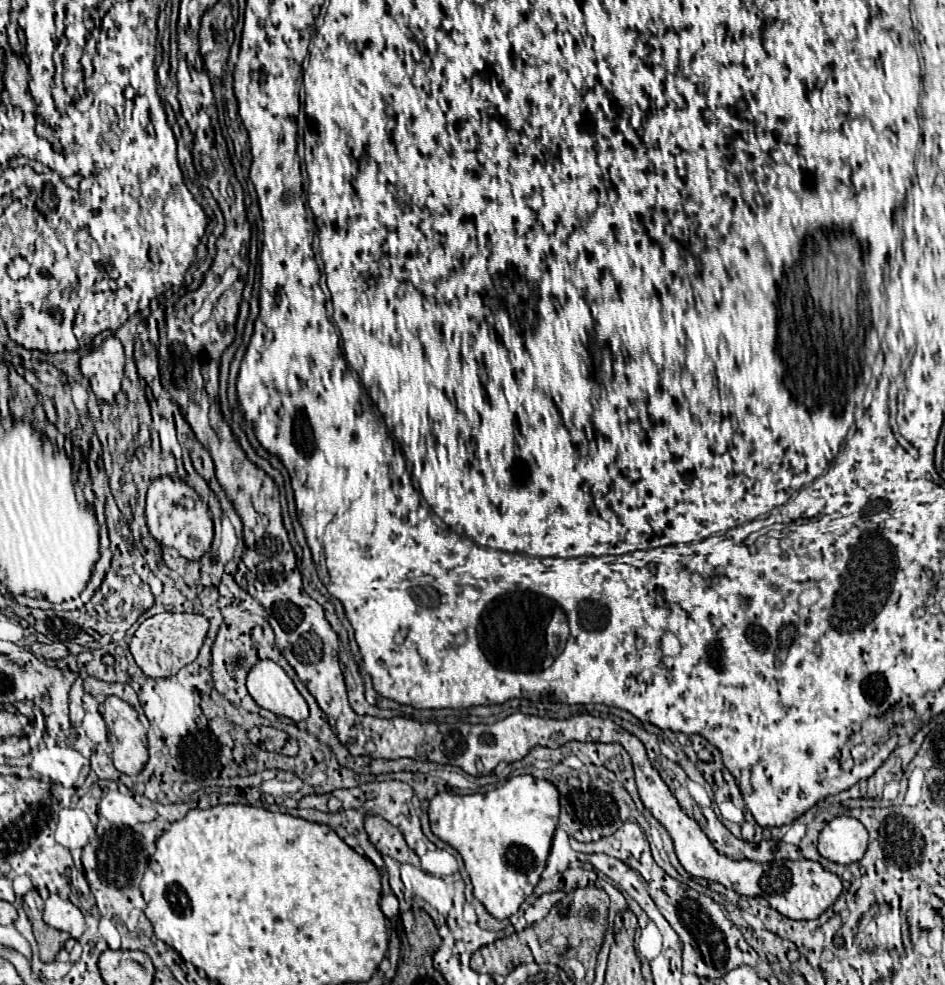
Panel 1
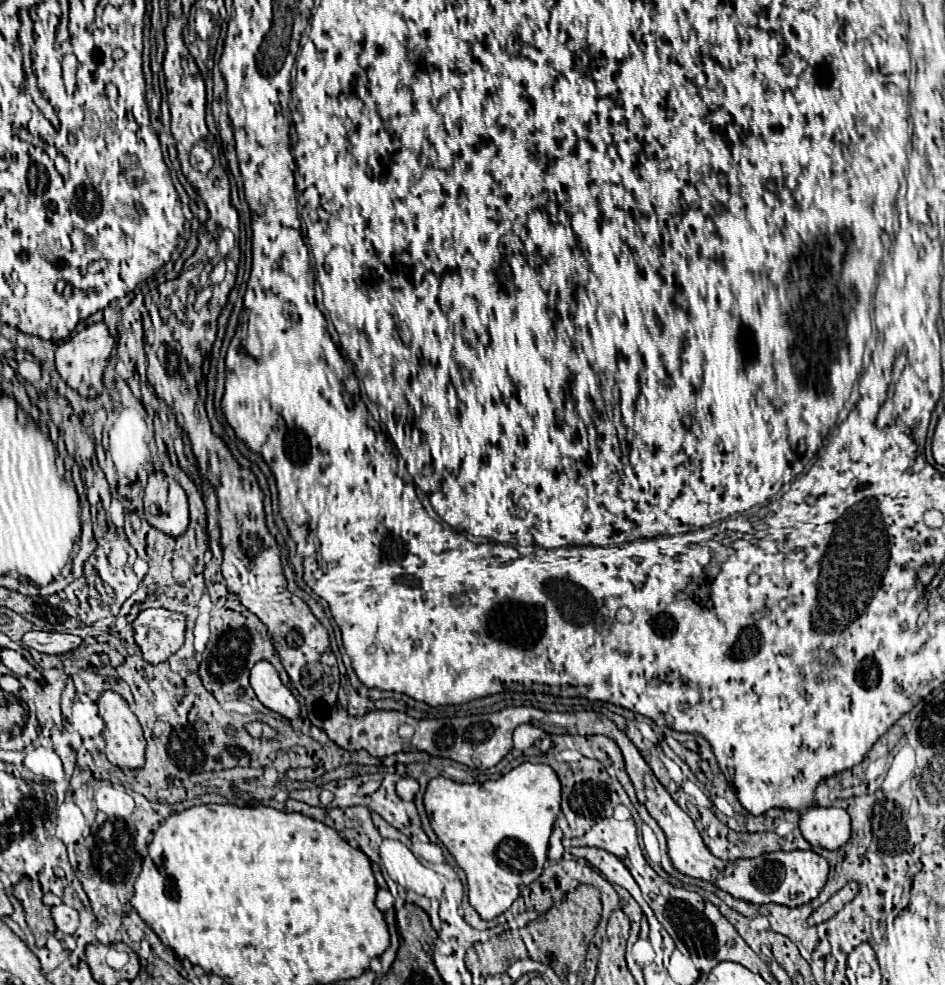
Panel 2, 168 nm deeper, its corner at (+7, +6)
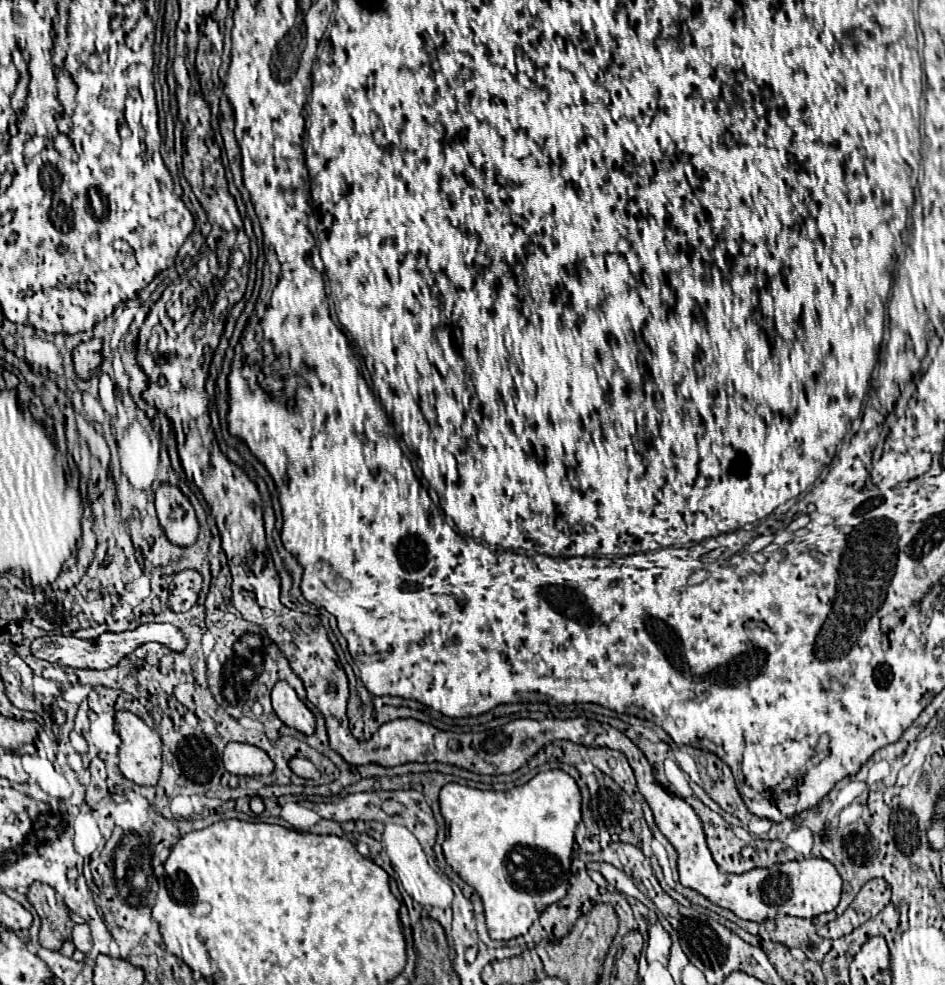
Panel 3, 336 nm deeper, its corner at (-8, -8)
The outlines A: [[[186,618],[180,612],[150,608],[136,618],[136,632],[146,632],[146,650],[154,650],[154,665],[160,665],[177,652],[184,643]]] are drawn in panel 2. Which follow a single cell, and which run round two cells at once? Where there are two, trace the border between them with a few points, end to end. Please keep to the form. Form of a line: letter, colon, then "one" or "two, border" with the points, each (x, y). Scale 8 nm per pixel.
A: one

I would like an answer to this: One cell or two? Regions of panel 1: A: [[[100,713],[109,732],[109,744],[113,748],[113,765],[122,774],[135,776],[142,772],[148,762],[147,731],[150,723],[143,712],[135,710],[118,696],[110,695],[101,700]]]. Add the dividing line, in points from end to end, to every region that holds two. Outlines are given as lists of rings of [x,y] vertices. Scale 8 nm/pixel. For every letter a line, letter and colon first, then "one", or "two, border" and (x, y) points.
A: one

